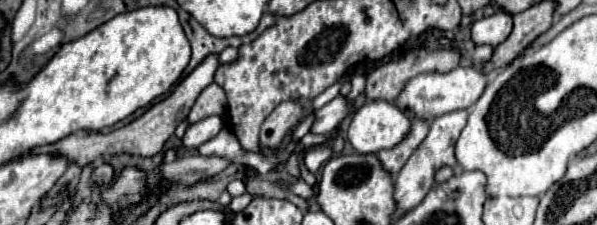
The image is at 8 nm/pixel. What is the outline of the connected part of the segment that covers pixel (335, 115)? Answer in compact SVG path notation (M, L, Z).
M337 96L335 100L331 100L321 110L315 112L315 122L311 126L311 132L327 136L333 128L341 124L341 120L349 114L349 110L351 110L351 104L345 100L345 96Z

